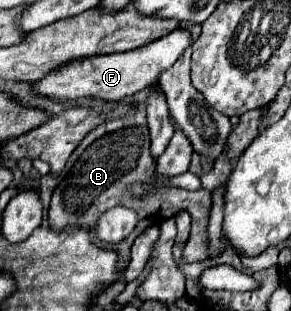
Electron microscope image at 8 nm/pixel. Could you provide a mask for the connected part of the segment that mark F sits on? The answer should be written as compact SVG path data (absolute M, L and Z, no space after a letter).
M180 27L170 31L168 35L138 47L134 51L124 53L112 53L112 55L96 55L88 59L76 59L70 63L64 63L64 67L54 69L48 73L42 81L36 81L36 93L54 97L60 101L66 99L80 99L80 97L98 97L104 101L122 101L124 97L130 97L146 87L152 87L158 83L160 73L174 65L174 61L192 45L192 35L188 29Z

